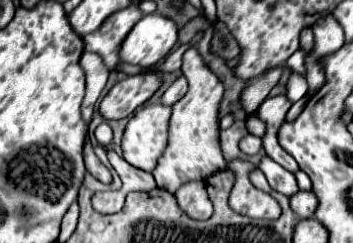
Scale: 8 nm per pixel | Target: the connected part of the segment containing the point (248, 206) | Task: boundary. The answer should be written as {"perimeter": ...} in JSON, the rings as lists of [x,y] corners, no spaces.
{"perimeter":[[[237,158],[237,160],[231,160],[227,164],[227,168],[233,170],[233,174],[235,174],[235,186],[229,196],[229,206],[235,212],[245,214],[249,218],[265,218],[265,220],[275,220],[281,214],[277,200],[273,196],[257,190],[251,184],[249,174],[257,168],[253,162]]]}

